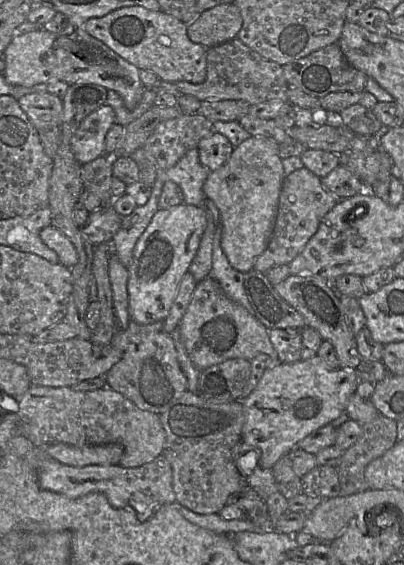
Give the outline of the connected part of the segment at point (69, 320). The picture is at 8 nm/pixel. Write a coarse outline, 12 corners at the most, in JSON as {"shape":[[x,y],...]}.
{"shape":[[75,287],[63,319],[33,337],[48,343],[91,339],[85,314],[77,313]]}

